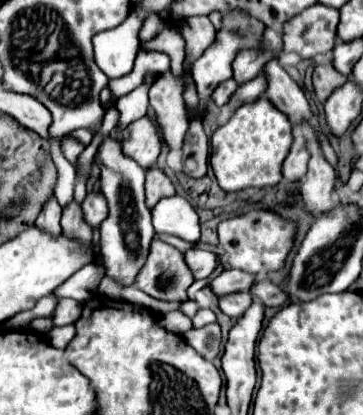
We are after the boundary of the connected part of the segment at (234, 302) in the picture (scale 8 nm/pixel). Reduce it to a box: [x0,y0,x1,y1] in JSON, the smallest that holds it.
[220,291,252,317]

